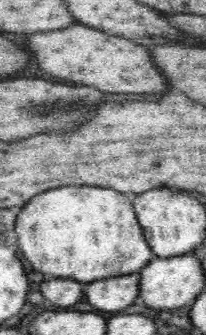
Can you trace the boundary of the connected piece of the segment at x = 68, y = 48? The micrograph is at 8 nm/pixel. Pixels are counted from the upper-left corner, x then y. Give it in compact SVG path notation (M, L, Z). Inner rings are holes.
M73 23L61 30L43 34L29 34L27 48L35 56L39 68L75 84L95 86L101 92L125 94L165 94L168 82L161 76L151 60L147 46L135 44L125 37L107 34L81 23Z

